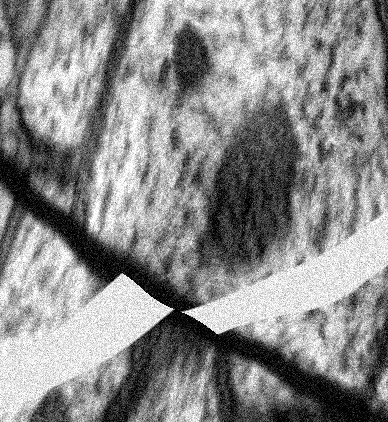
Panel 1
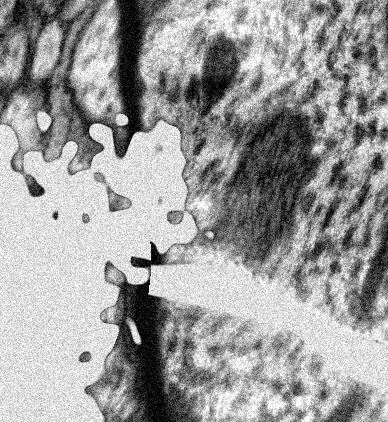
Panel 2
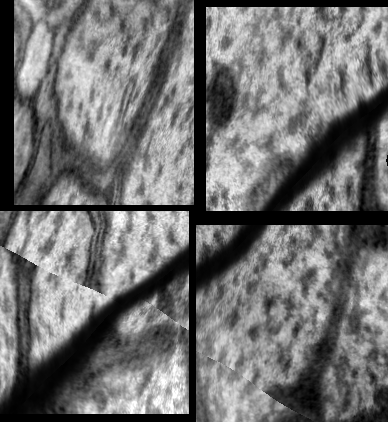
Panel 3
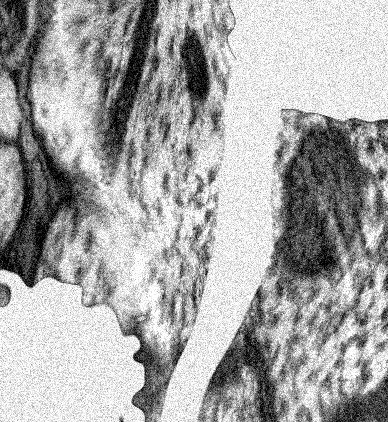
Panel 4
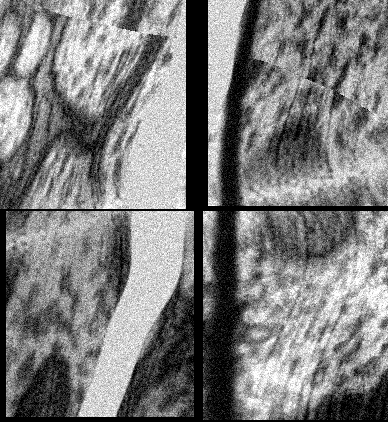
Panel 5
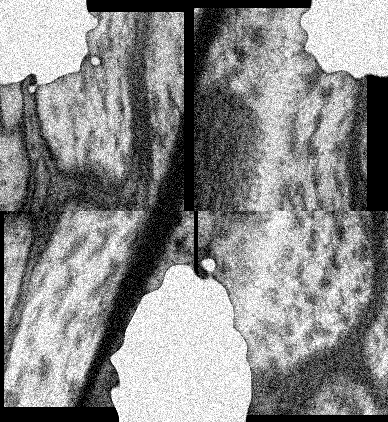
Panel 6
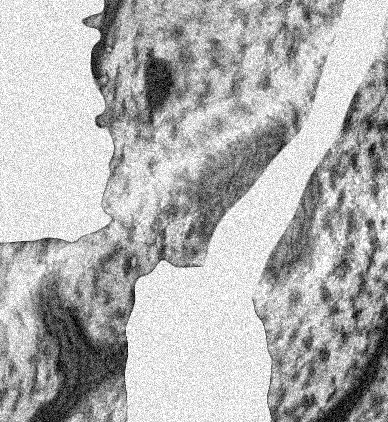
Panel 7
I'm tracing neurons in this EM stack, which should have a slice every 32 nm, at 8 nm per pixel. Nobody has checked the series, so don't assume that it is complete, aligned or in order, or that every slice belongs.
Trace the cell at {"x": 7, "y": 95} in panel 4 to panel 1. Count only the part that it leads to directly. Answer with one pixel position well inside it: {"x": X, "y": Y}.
{"x": 1, "y": 66}

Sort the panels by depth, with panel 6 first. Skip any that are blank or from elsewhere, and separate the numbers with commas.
6, 7, 2, 1, 5, 3, 4

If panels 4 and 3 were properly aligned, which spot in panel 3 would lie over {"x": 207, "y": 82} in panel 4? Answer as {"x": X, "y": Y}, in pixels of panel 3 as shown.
{"x": 235, "y": 115}

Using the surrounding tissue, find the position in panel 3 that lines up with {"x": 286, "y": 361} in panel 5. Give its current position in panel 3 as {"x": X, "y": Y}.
{"x": 214, "y": 349}

